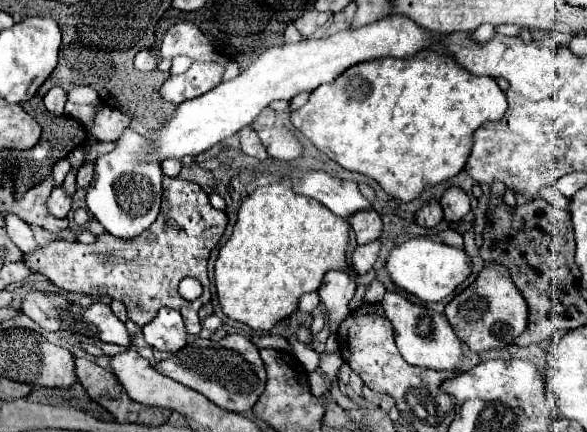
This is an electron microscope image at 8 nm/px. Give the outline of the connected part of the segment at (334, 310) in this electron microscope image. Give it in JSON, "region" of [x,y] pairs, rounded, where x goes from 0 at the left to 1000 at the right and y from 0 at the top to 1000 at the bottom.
{"region":[[[560,627],[540,678],[547,688],[547,706],[554,706],[562,766],[572,773],[584,738],[595,729],[591,701],[605,678],[605,650],[588,627]]]}

